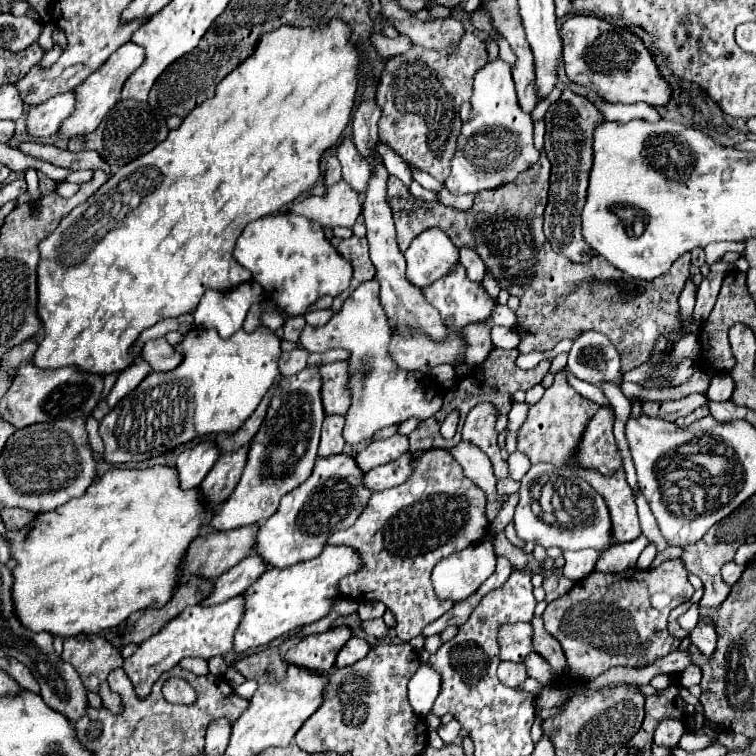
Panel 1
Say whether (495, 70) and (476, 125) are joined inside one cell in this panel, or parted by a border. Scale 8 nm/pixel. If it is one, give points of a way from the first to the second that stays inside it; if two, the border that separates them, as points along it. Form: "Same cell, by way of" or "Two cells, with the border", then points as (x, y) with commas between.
Same cell, by way of (494, 87)

